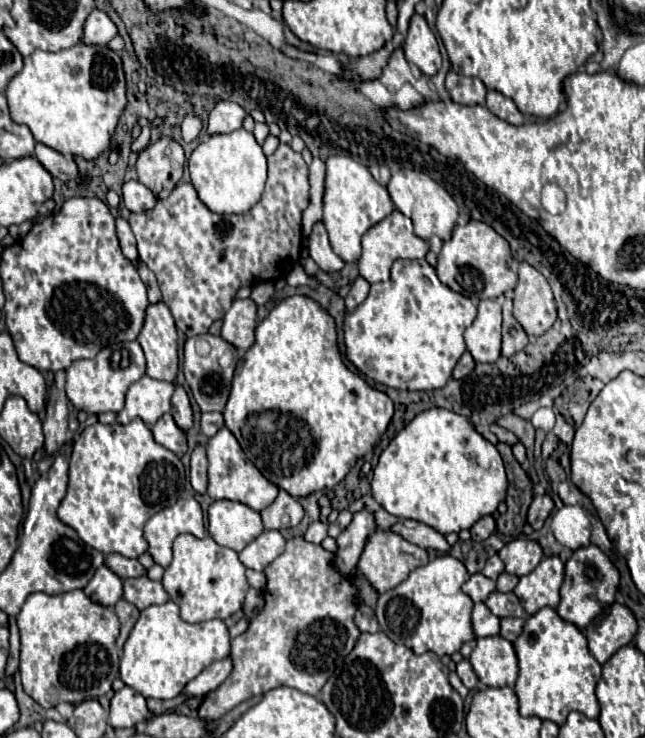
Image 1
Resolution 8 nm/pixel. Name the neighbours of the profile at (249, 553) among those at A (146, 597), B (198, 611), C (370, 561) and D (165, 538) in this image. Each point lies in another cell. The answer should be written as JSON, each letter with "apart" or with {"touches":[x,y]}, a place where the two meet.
{"A":"apart","B":{"touches":[241,561]},"C":"apart","D":"apart"}

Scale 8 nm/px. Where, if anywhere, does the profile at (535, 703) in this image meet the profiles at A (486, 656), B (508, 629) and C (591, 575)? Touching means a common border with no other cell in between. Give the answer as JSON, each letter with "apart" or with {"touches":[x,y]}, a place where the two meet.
{"A":{"touches":[517,663]},"B":{"touches":[520,632]},"C":{"touches":[568,621]}}

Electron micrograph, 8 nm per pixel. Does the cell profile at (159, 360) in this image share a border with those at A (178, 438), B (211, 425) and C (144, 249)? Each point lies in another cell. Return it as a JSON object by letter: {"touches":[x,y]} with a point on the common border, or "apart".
{"A":"apart","B":"apart","C":{"touches":[170,313]}}

